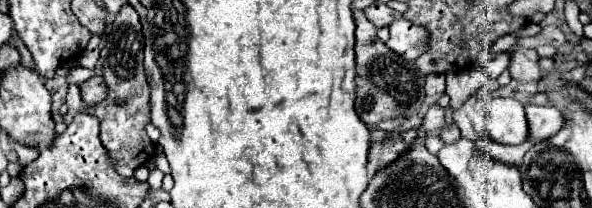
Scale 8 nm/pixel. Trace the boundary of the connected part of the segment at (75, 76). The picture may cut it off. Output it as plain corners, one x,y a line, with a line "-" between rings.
73,67
73,69
69,69
65,79
67,79
69,85
73,85
73,83
83,83
85,79
89,79
97,73
101,73
101,71
91,71
91,69
85,69
85,67

